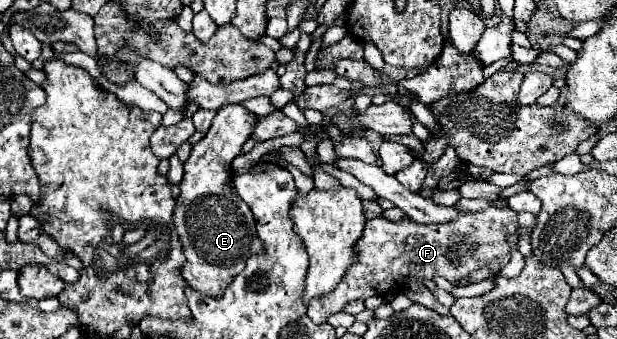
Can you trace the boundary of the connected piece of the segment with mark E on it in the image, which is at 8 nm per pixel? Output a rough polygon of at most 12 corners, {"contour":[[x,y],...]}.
{"contour":[[217,110],[173,222],[191,288],[223,294],[263,252],[231,162],[257,118]]}

